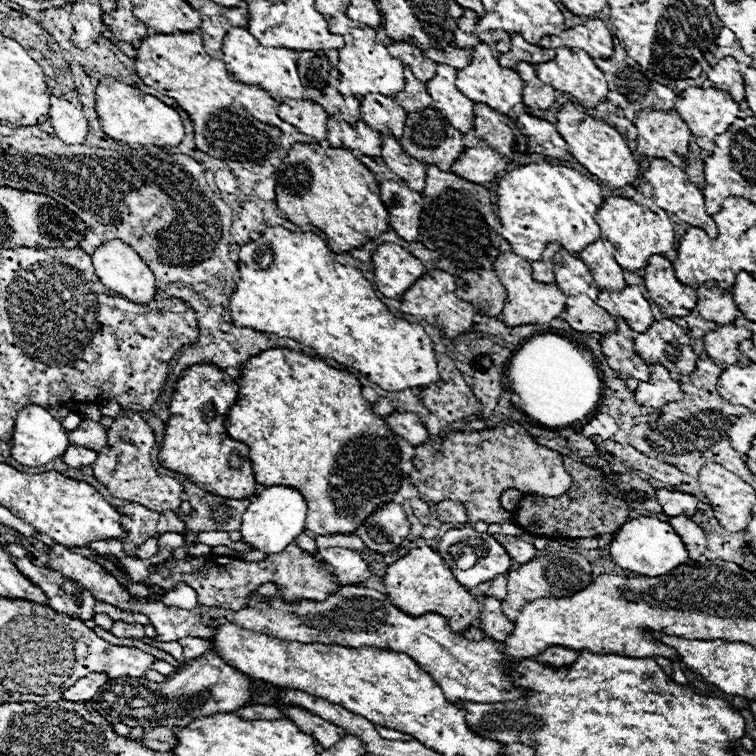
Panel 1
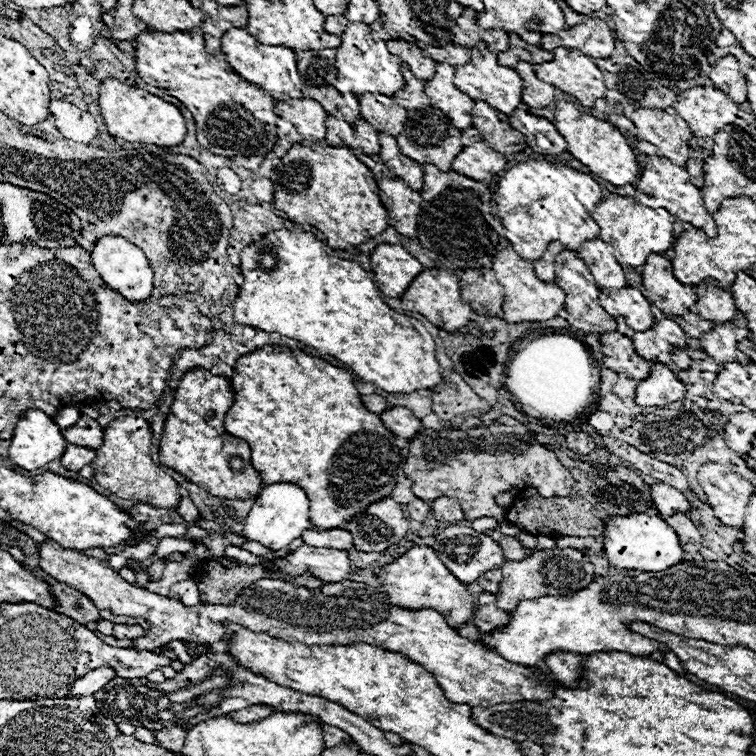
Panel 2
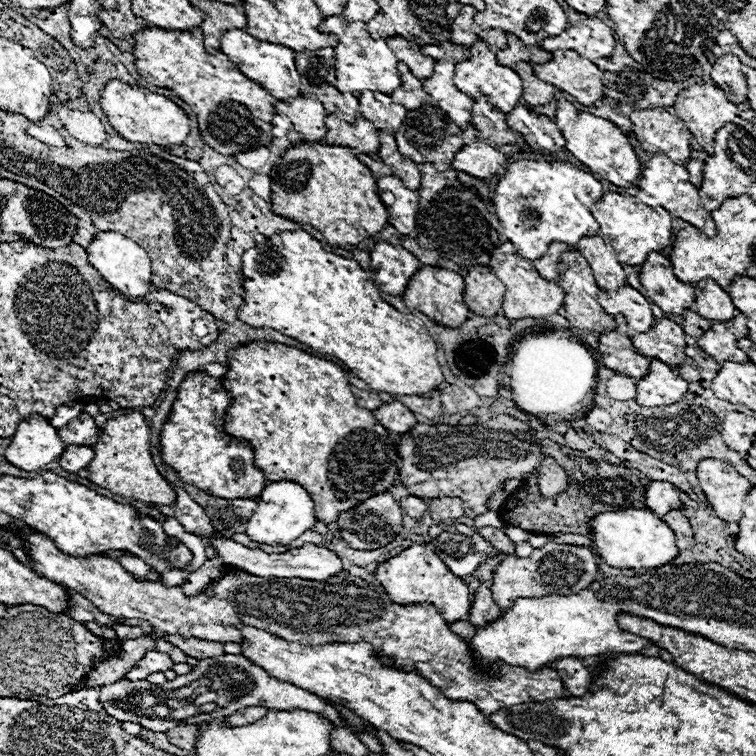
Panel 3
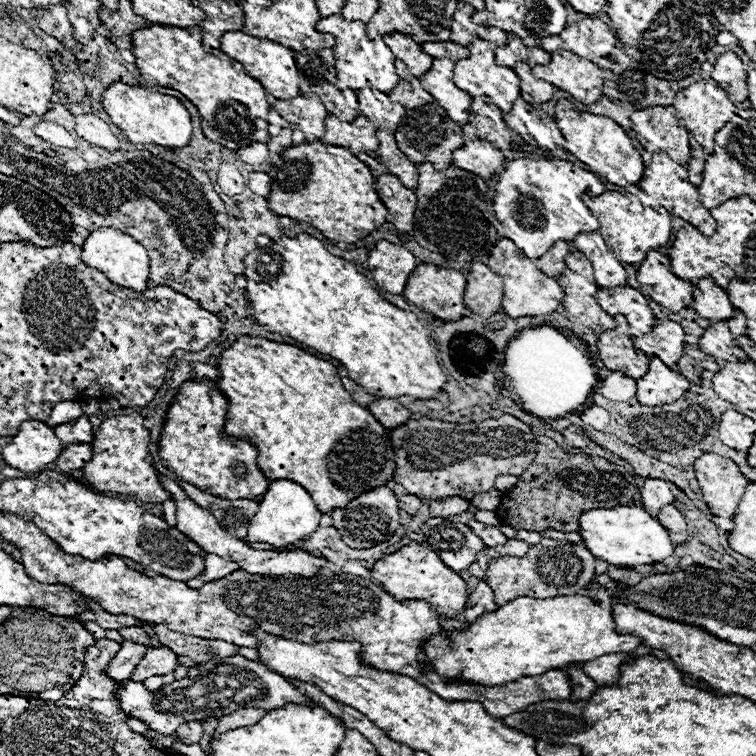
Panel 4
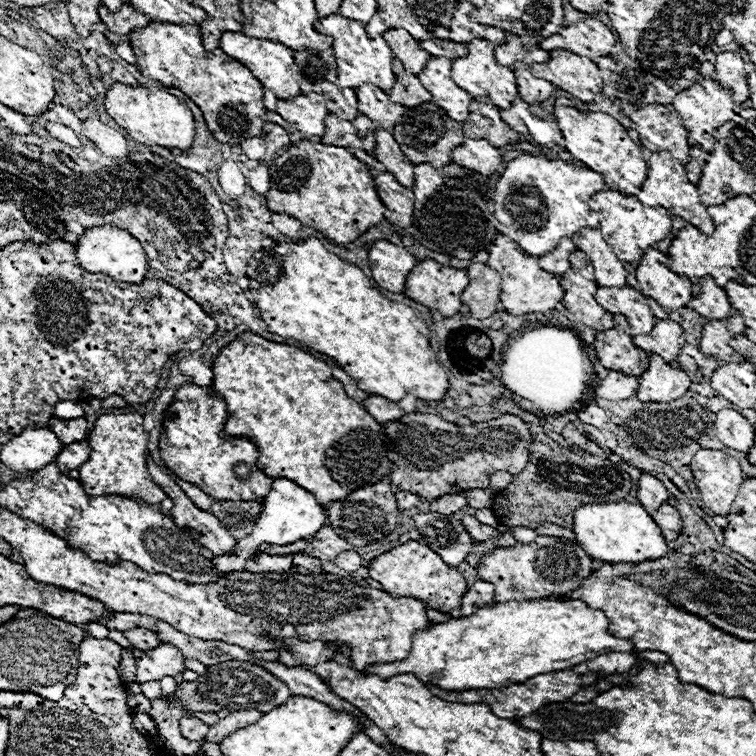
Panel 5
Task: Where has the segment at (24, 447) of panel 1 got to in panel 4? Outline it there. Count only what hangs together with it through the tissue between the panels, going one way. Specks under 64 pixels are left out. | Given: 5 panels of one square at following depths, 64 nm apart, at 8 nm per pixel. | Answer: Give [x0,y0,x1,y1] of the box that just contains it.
[2,420,64,472]

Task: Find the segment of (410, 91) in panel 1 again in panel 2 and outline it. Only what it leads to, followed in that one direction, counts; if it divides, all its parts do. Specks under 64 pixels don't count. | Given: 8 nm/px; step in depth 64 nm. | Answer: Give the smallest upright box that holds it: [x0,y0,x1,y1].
[392,64,430,110]

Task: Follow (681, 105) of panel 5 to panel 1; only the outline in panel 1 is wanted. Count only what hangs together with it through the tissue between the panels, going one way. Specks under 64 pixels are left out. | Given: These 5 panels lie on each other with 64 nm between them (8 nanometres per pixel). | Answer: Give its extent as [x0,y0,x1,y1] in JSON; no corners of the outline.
[676,88,746,140]

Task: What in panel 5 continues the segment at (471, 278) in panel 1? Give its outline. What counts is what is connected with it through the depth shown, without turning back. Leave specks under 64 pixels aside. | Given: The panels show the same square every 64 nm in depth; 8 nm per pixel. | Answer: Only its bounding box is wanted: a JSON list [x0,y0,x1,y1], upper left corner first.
[462,264,500,318]

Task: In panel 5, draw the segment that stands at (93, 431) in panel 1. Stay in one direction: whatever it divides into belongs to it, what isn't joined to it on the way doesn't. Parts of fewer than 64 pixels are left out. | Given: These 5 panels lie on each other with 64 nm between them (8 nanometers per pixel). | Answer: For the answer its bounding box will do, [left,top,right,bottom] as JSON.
[48,418,90,446]

